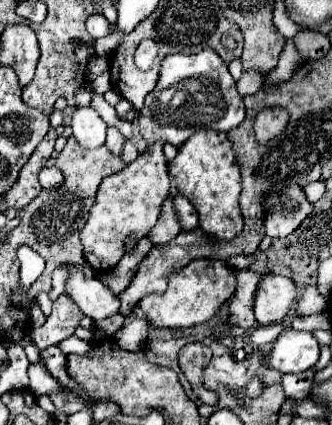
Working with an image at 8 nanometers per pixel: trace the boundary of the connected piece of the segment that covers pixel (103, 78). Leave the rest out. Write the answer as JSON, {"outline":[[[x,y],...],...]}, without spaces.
{"outline":[[[109,70],[105,71],[103,74],[99,75],[95,81],[91,84],[92,92],[97,94],[104,94],[111,88],[111,80],[110,80],[110,72]]]}

